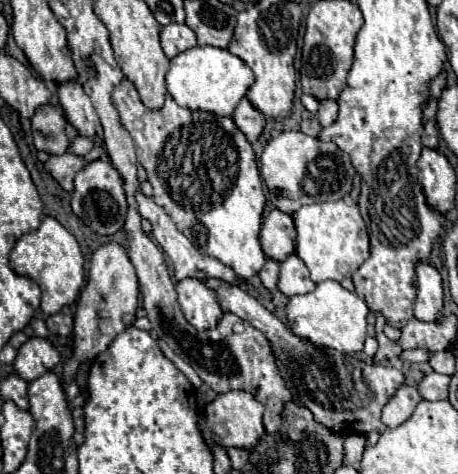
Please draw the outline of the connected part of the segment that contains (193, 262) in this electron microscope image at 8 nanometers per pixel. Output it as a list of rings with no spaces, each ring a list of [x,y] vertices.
[[[140,191],[140,193],[136,193],[136,205],[138,205],[138,213],[152,223],[152,235],[154,235],[154,239],[160,243],[160,247],[164,249],[164,253],[166,253],[166,255],[172,259],[172,263],[174,263],[174,283],[180,283],[180,281],[186,279],[186,277],[196,277],[196,279],[218,277],[218,279],[224,279],[226,283],[232,283],[232,285],[238,283],[234,271],[232,271],[230,267],[222,265],[218,259],[212,259],[212,257],[202,255],[202,253],[176,229],[176,225],[172,223],[172,219],[164,213],[164,209],[160,209],[160,205],[154,203],[152,197],[146,197],[146,195],[142,195],[142,191]]]

